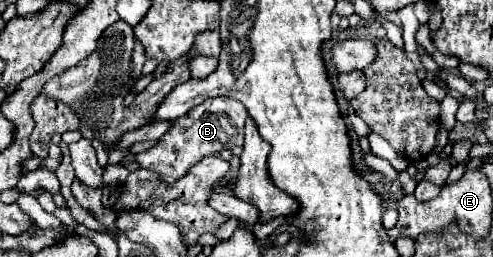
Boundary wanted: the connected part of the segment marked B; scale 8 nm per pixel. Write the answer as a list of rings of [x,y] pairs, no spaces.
[[[213,97],[213,99],[203,101],[201,105],[193,107],[187,115],[175,119],[171,123],[169,131],[151,149],[135,155],[135,161],[143,169],[159,173],[159,177],[165,185],[175,183],[203,157],[221,153],[223,149],[241,147],[245,119],[247,119],[247,109],[241,105],[241,101],[233,101],[233,97],[231,99],[229,97]]]

